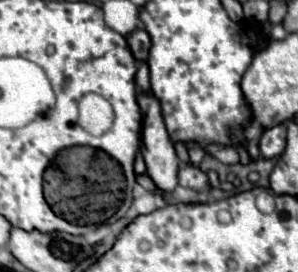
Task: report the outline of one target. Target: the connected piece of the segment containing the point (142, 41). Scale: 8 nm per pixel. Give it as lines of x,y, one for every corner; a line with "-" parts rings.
136,29
136,31
132,31
132,33
128,35
126,41
128,41
134,57
146,61
146,55
148,55
148,51
150,51
150,35
146,35
144,29

